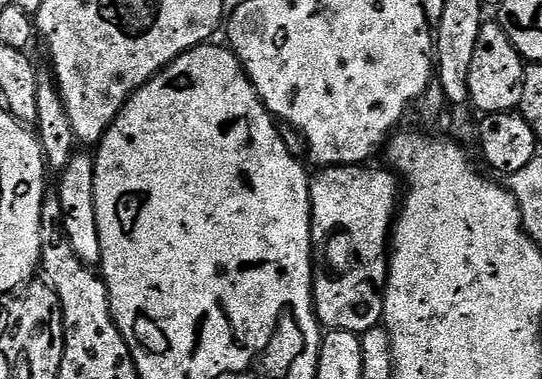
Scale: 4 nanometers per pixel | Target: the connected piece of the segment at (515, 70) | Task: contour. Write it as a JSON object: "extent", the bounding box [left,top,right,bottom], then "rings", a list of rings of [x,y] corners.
{"extent":[469,21,525,115],"rings":[[[484,21],[481,32],[477,32],[477,48],[473,51],[473,65],[469,68],[469,102],[473,107],[480,110],[480,115],[505,114],[518,111],[521,104],[521,92],[523,91],[523,72],[525,69],[525,59],[519,55],[517,48],[509,40],[509,36],[504,32],[498,21]]]}

